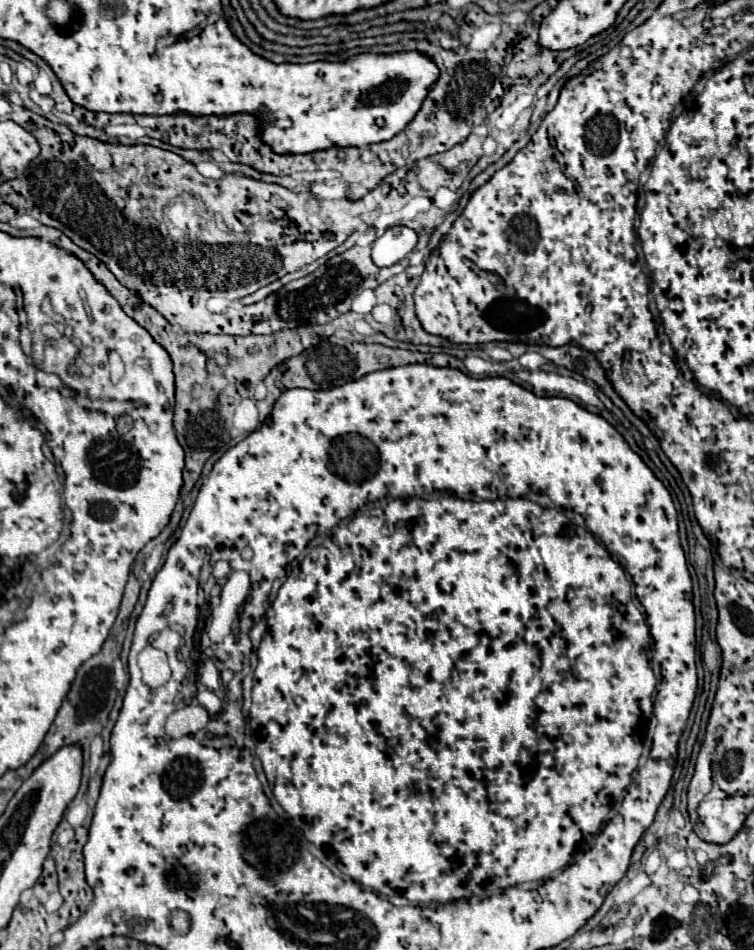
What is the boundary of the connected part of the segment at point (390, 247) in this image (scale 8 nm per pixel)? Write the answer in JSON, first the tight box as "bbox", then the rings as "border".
{"bbox":[373,227,417,267],"border":[[[389,227],[373,243],[373,263],[377,267],[391,267],[405,259],[417,245],[417,233],[409,227]]]}

